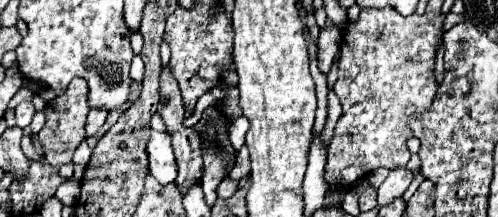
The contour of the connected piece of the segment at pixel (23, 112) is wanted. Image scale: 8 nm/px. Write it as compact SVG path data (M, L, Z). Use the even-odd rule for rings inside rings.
M22 102L16 106L16 126L20 128L26 128L30 122L32 122L32 116L34 116L34 106L32 102Z

